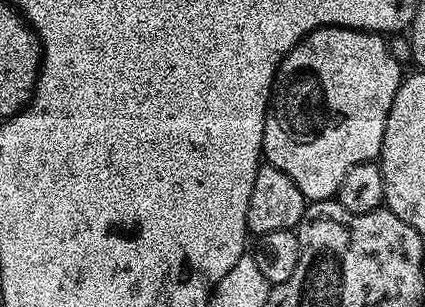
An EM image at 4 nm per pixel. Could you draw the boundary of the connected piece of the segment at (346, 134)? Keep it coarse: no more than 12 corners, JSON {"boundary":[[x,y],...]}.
{"boundary":[[324,25],[278,67],[262,157],[305,202],[379,158],[402,80]]}

